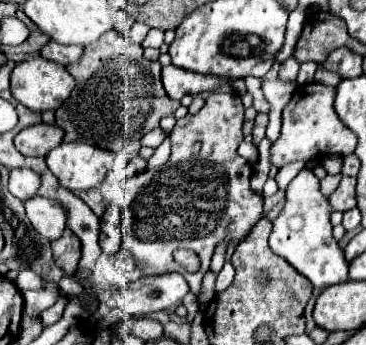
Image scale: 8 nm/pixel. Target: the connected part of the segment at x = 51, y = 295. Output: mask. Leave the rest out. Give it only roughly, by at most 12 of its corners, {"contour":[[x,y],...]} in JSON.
{"contour":[[53,281],[39,291],[23,291],[23,313],[39,317],[61,291]]}

